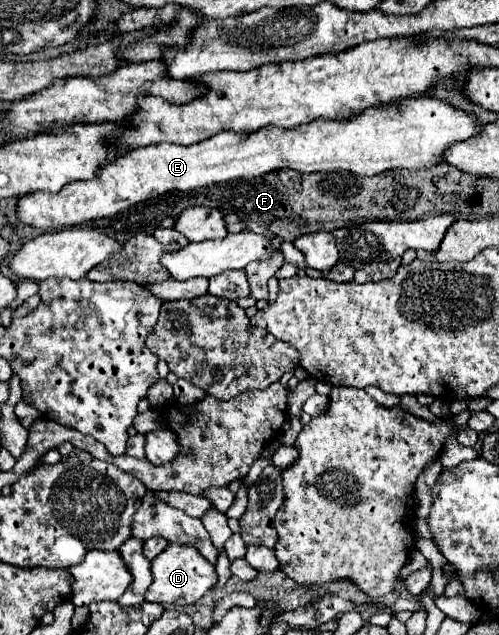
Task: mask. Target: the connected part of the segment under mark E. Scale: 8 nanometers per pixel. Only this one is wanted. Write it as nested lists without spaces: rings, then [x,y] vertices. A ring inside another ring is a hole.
[[[410,98],[402,100],[402,104],[392,104],[390,108],[366,108],[362,116],[354,116],[354,120],[312,120],[308,124],[300,124],[294,128],[278,128],[278,126],[264,126],[250,134],[238,134],[222,130],[216,136],[202,140],[192,146],[178,146],[178,144],[150,144],[142,148],[134,148],[128,152],[122,152],[114,164],[106,164],[106,168],[98,168],[96,176],[92,180],[76,180],[74,184],[66,184],[58,194],[50,192],[32,192],[18,198],[16,214],[22,224],[34,226],[38,230],[58,230],[62,226],[76,226],[90,220],[114,216],[116,212],[122,212],[130,208],[132,204],[156,198],[160,194],[172,192],[172,190],[194,190],[194,188],[206,188],[212,184],[232,182],[238,178],[256,178],[266,172],[292,168],[296,172],[336,172],[336,170],[348,170],[360,176],[376,176],[380,172],[392,170],[392,168],[428,168],[442,162],[444,150],[460,140],[468,140],[470,136],[478,134],[482,130],[482,124],[446,102],[432,100],[432,98]]]

